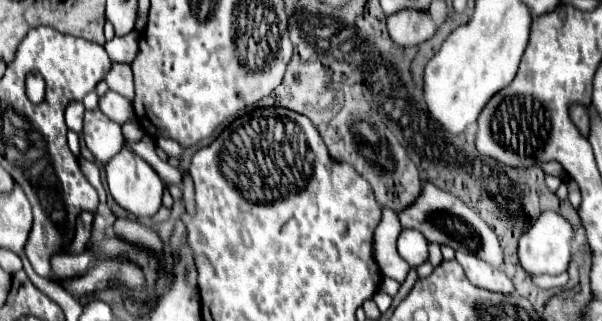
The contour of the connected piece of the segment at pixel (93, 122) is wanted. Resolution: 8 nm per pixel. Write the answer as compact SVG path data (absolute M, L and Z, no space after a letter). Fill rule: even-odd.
M86 110L84 114L84 140L96 162L104 166L124 146L120 124L108 120L100 110Z

